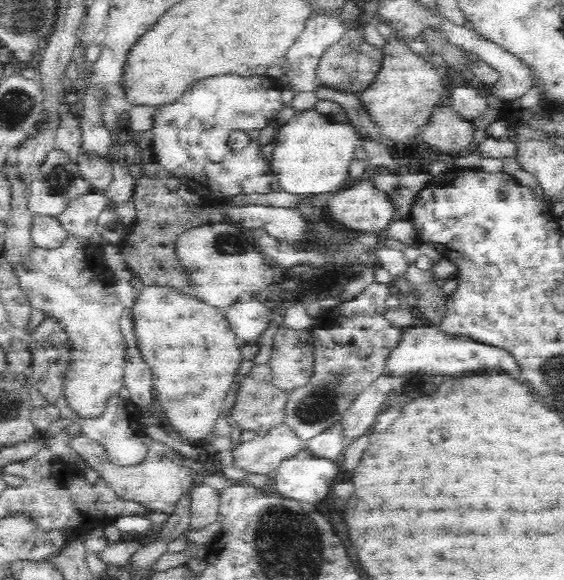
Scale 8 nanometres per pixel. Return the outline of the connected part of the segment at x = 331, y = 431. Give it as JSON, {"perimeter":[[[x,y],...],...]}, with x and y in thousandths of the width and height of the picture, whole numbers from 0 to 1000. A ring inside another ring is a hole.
{"perimeter":[[[603,729],[583,734],[541,764],[541,772],[551,784],[592,797],[610,779],[612,769]]]}

